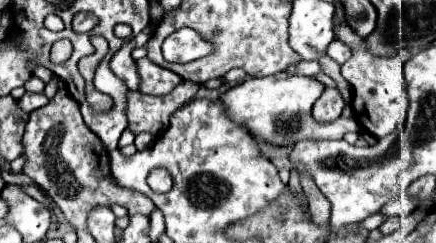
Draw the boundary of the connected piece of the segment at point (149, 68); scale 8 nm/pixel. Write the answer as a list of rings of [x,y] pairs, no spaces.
[[[138,59],[138,71],[140,71],[140,77],[142,77],[142,93],[146,95],[164,95],[164,93],[170,93],[182,79],[168,71],[168,69],[162,69],[158,67],[156,63],[152,63],[150,59]]]

